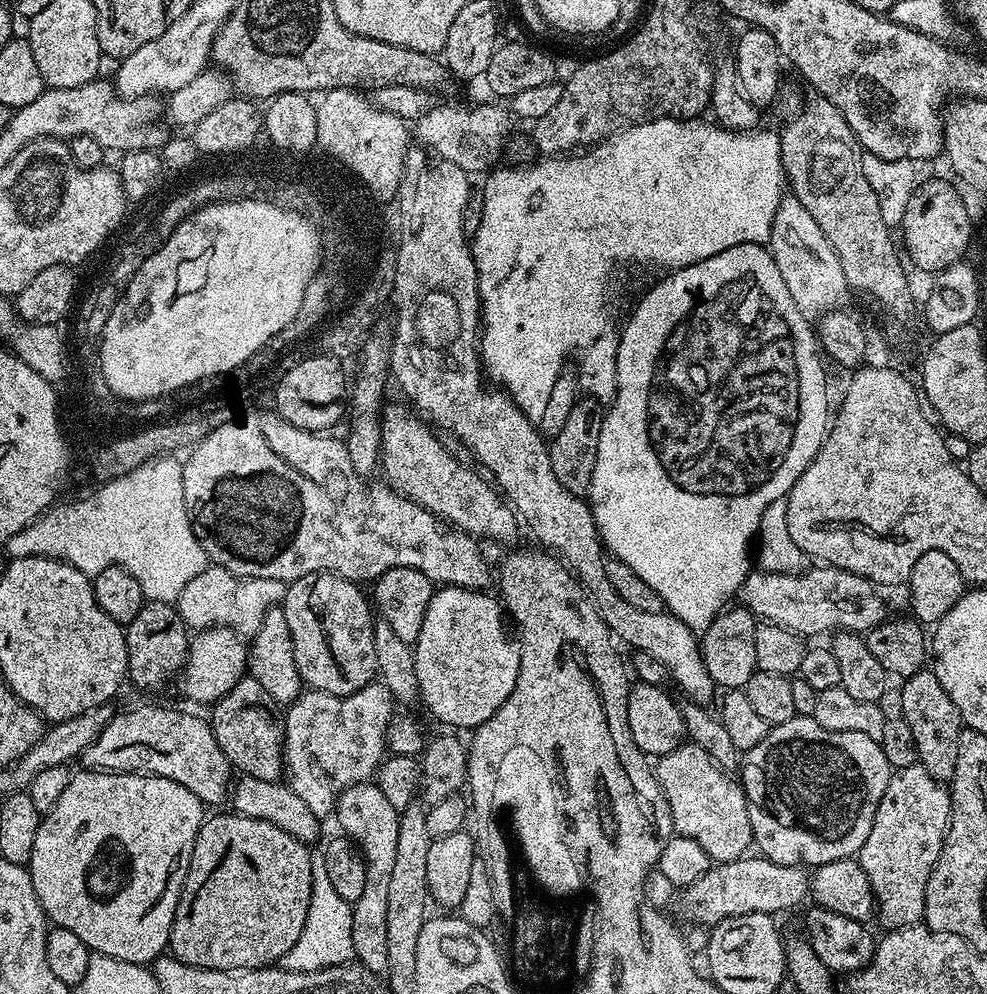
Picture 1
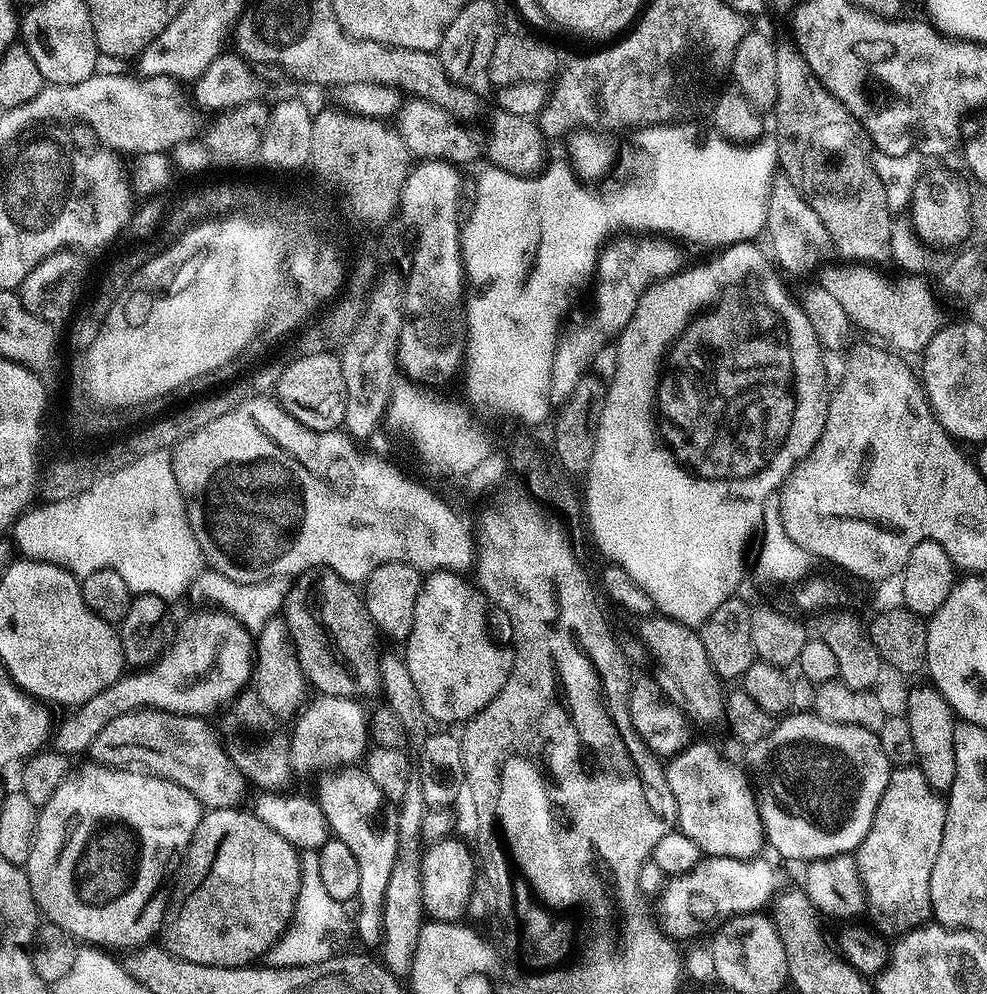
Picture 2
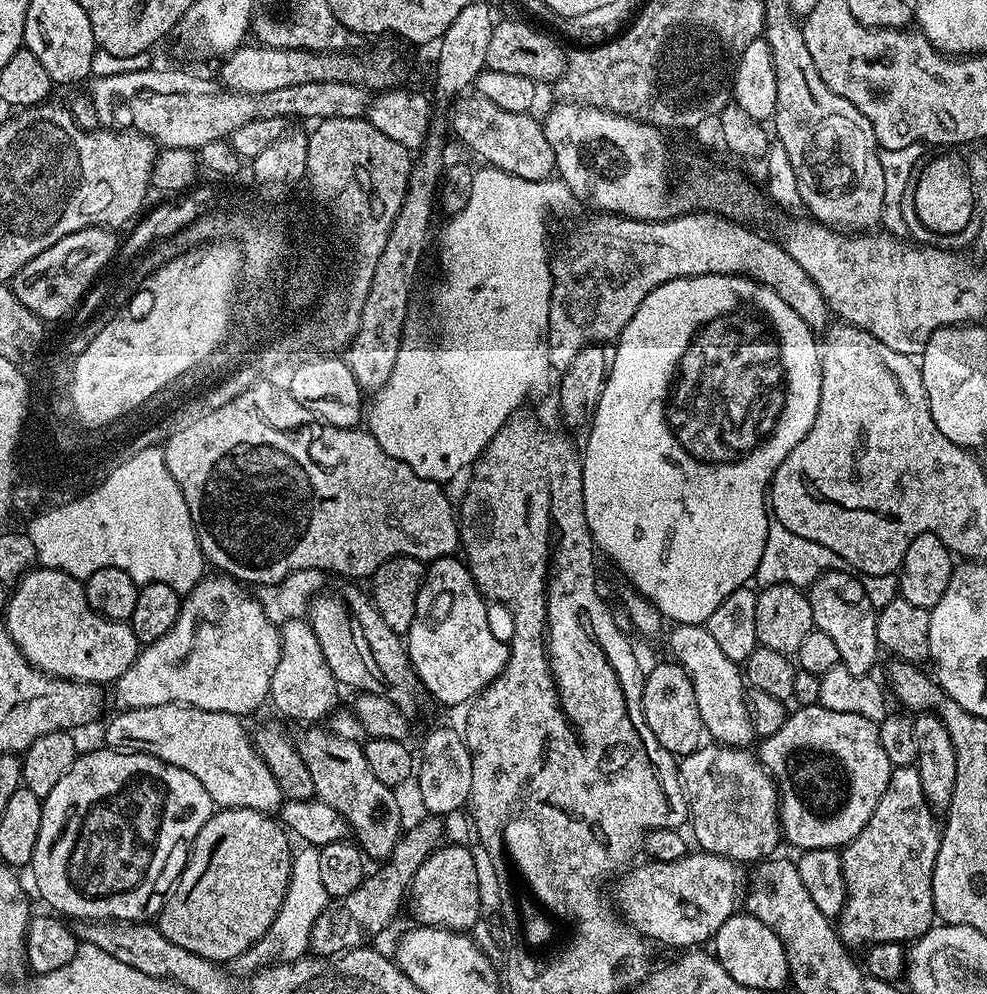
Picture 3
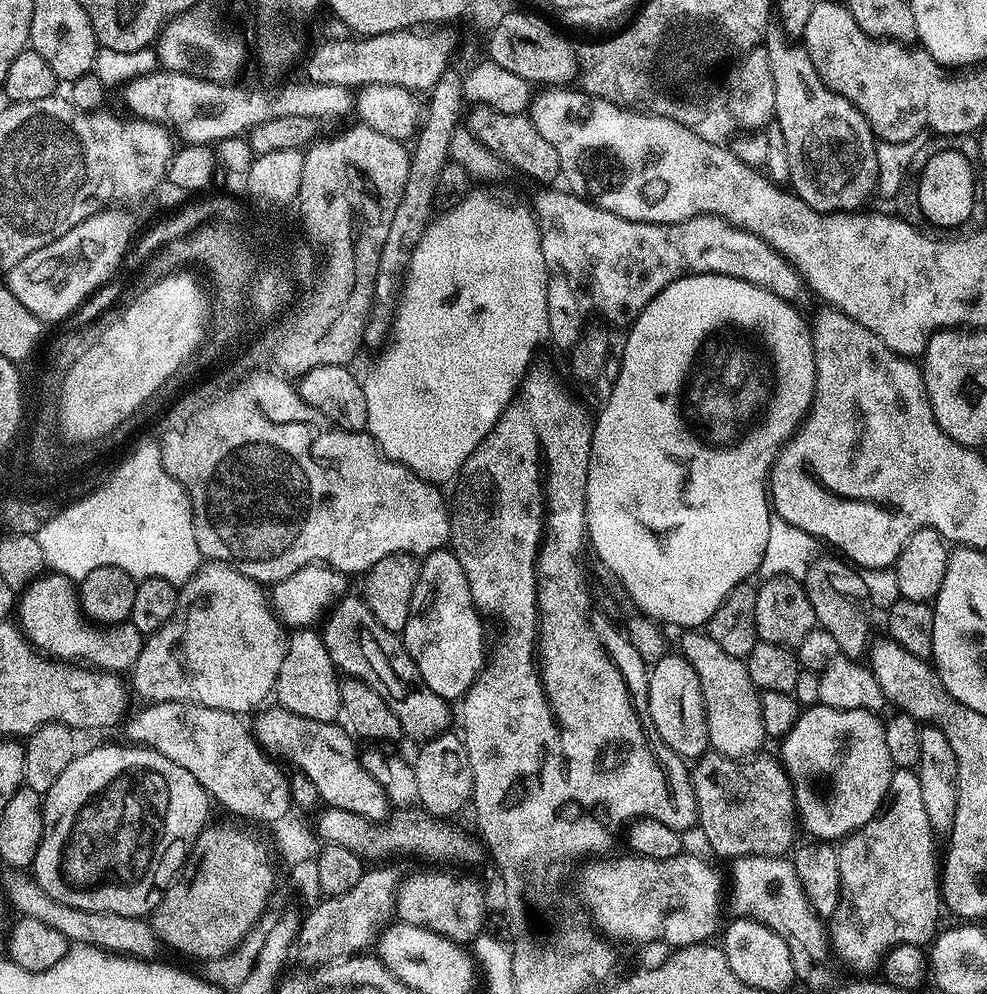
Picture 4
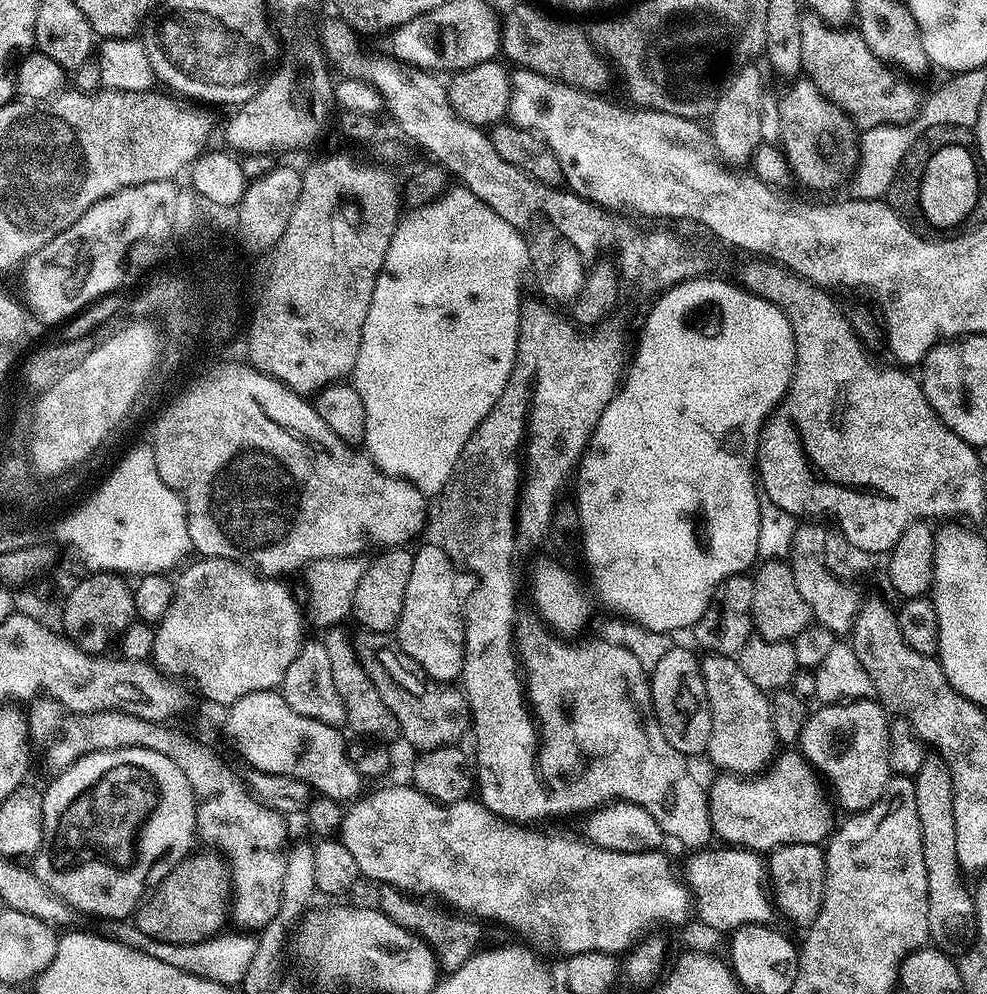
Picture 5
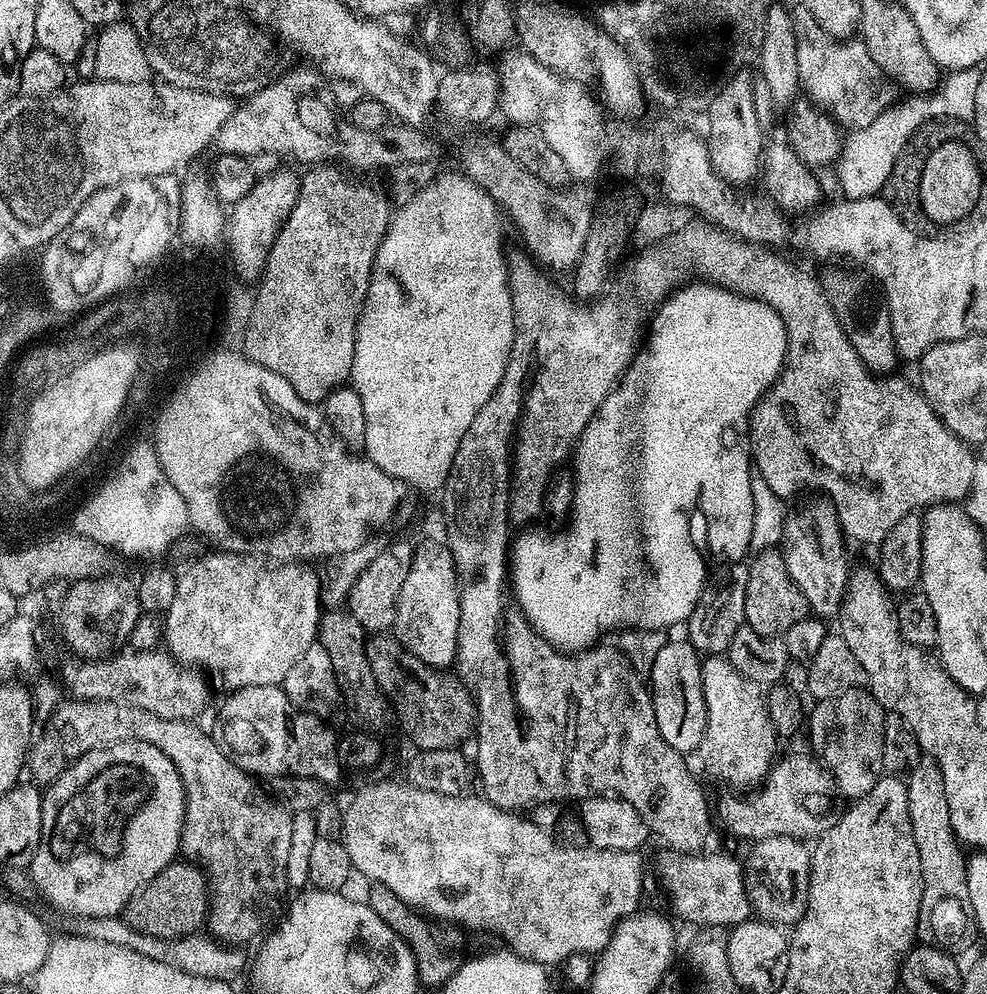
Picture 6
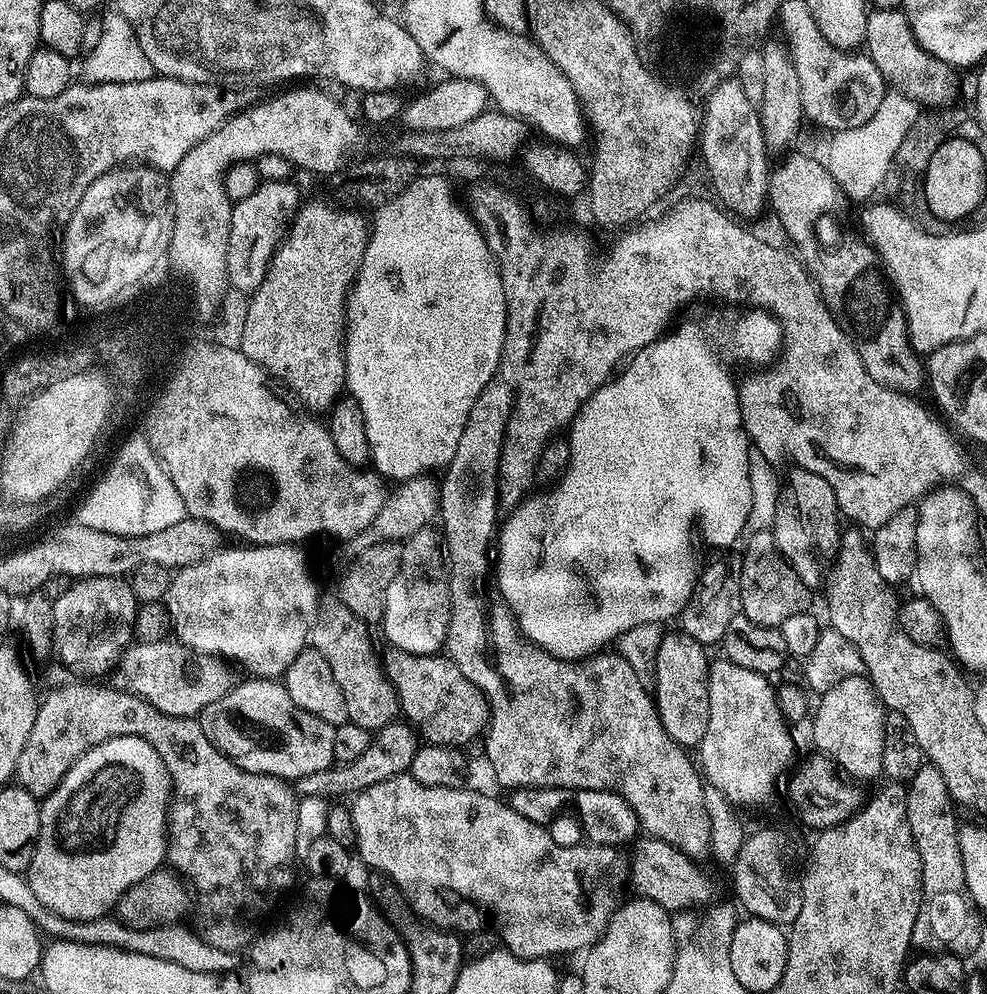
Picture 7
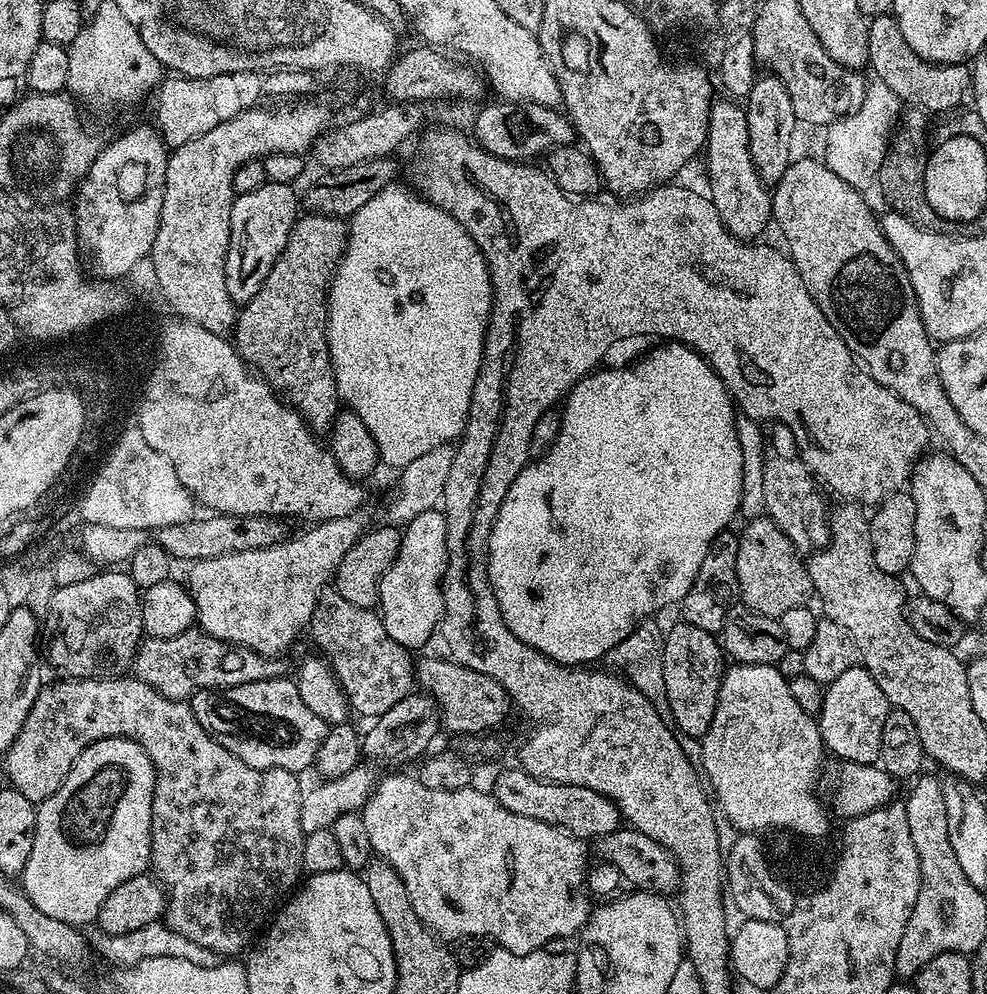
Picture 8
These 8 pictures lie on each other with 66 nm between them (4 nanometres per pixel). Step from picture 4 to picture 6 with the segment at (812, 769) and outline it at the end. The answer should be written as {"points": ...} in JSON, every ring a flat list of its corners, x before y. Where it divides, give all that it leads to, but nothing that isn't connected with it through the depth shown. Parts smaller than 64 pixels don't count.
{"points":[[849,690,846,692,840,692,834,698,819,701,815,707,816,709,814,709,813,712,811,709,810,715,806,720,806,732,809,732,809,734,812,735,813,749,811,748,811,751,815,753,821,761,823,761,828,771,836,777,837,789,839,789,843,795,845,792,846,795,852,796,851,798,864,797,864,795,866,795,866,793,868,793,868,791,875,786,876,781,880,779,882,773,884,772,884,763,882,762,882,730,884,729,884,718,886,715,884,707,873,698,871,691,868,690]]}

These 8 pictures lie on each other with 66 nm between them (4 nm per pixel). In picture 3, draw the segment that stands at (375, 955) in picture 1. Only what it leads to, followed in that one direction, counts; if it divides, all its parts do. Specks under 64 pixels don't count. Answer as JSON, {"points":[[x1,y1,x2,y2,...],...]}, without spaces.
{"points":[[324,726,305,727,308,729,294,740,296,752,302,762,306,762,310,778,314,778,319,803,338,810,355,832,357,828,355,839,365,857,372,859,373,856,377,862,384,862,392,855,396,841,402,835,402,808,396,805,396,792,378,780,360,744,320,727]]}

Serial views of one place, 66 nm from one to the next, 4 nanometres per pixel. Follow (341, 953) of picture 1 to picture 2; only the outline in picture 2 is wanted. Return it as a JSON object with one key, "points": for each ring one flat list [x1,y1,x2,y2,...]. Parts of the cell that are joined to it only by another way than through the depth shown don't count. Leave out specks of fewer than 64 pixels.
{"points":[[301,851,300,889,292,921,280,939,276,940,274,946,270,946,270,950,263,956,263,963,269,968,297,968,329,960,334,955,332,935,344,924,344,908,345,905,330,898,326,886,322,886,322,877,318,871,318,851]]}

